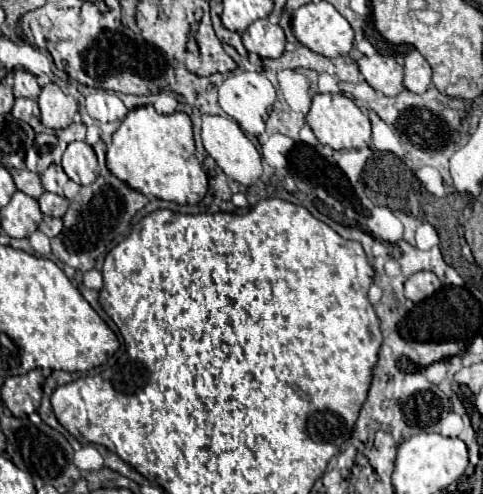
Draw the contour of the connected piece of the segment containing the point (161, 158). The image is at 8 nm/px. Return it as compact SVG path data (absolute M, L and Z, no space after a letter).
M151 105L129 111L121 121L107 149L107 169L131 189L179 205L197 205L208 191L207 172L195 157L189 115L161 115Z

